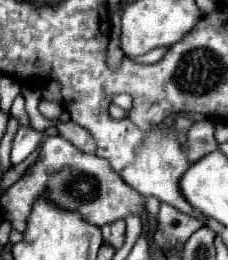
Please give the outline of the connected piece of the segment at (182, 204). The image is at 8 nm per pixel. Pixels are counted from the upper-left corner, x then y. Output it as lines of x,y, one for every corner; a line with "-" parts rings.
157,125
153,131
149,131
145,135
145,141
143,141
139,153
137,153
137,159
121,171
121,177
123,177
123,181
127,185
131,185
143,197
155,197
161,203
173,205
177,211
181,211
181,213
185,213
189,217
195,217
195,219
203,221
203,225
207,225
207,219
201,213
197,213
189,201
185,201
181,189
179,189
179,181
181,181
183,173
189,169
189,161
187,161
185,153
181,151
179,143
175,141
173,127
167,131
167,135
161,135
159,133
159,127
161,125

